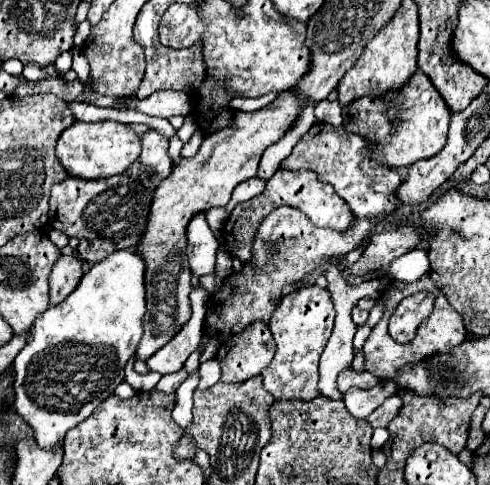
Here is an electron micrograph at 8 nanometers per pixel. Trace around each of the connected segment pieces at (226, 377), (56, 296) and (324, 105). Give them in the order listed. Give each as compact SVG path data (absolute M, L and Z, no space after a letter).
M255 322L251 328L233 336L227 344L221 344L217 360L221 364L221 382L245 382L251 376L259 376L275 356L275 340L265 322Z
M61 256L49 274L51 306L63 302L75 290L81 276L83 276L83 262L77 256Z
M321 100L321 102L315 102L313 104L315 108L315 116L319 122L325 122L325 124L331 124L335 128L343 126L343 114L341 114L341 106L339 102L329 102L329 100Z

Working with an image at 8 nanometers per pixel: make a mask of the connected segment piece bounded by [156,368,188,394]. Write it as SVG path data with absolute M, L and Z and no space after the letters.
M182 368L178 372L162 376L156 385L156 389L165 394L173 393L185 381L187 377L188 374L186 374L186 370Z

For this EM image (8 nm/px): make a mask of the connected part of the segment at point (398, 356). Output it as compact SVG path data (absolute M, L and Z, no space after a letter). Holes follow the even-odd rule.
M423 276L421 280L417 280L417 282L413 282L413 284L389 282L389 284L385 286L385 294L389 296L385 314L383 314L381 322L371 330L371 334L369 334L369 338L367 338L365 346L363 346L367 372L375 374L377 378L381 378L381 380L393 380L393 378L399 376L399 370L401 370L403 366L407 366L407 364L419 364L419 362L423 362L425 358L435 356L435 354L441 354L441 352L451 352L455 346L459 346L461 342L467 340L467 328L465 328L465 324L463 324L461 314L449 304L449 300L443 296L443 292L435 286L435 282L433 282L429 276ZM417 292L429 292L429 294L435 296L433 312L431 312L431 316L419 326L419 332L417 332L417 336L415 336L413 342L397 344L397 342L391 338L389 330L387 330L389 316L393 314L395 306L397 306L403 298L407 298L407 296L411 296L411 294L417 294Z

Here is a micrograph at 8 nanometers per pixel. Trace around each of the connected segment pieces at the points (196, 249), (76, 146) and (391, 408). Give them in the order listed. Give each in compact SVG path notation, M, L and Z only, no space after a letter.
M207 212L195 214L187 226L187 258L195 276L213 272L217 248L219 242L209 228Z
M75 120L69 128L63 130L55 148L55 156L59 158L67 174L83 180L99 180L99 178L123 174L137 160L139 152L141 152L139 136L129 126L109 120L93 122L93 124Z
M393 396L391 400L385 400L369 418L367 422L373 426L373 428L379 428L379 426L387 426L391 422L391 418L397 414L401 406L401 398L399 396Z

